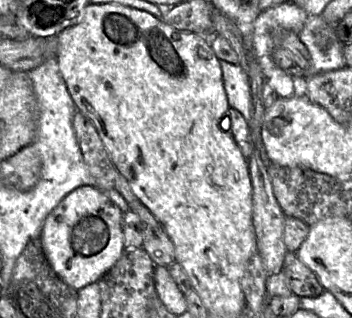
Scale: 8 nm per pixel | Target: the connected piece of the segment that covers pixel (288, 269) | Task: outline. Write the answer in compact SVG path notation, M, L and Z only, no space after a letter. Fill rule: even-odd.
M287 252L282 272L285 274L293 294L299 297L318 297L324 292L316 274L297 255Z

